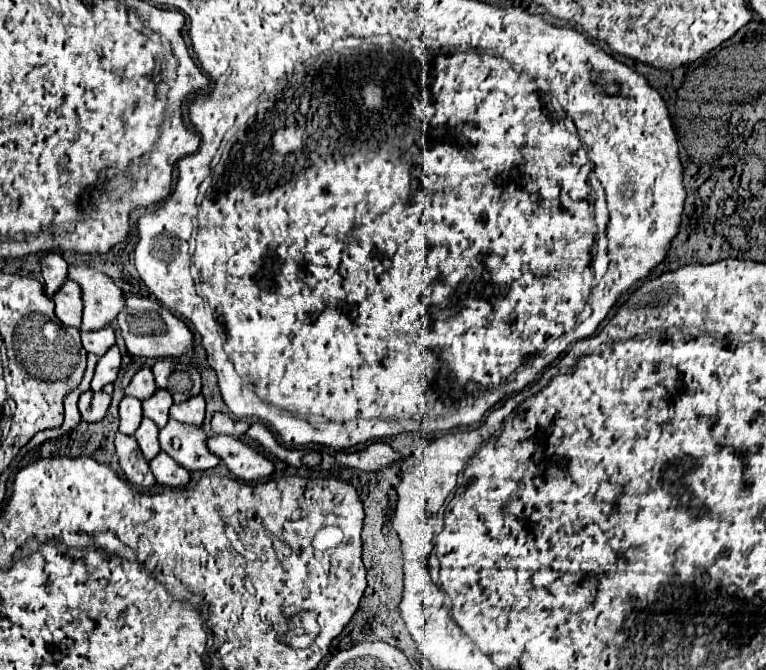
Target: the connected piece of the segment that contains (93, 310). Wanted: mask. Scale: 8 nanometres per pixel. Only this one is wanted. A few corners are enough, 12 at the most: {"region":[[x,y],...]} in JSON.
{"region":[[70,266],[84,300],[80,330],[116,320],[124,292],[102,272]]}

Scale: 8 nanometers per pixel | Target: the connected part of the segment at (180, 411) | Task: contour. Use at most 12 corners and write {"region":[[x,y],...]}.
{"region":[[188,398],[170,408],[170,418],[202,426],[204,398]]}

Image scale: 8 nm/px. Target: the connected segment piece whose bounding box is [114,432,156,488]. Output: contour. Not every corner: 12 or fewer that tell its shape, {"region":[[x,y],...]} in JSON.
{"region":[[118,432],[114,444],[126,478],[136,486],[156,484],[136,438]]}

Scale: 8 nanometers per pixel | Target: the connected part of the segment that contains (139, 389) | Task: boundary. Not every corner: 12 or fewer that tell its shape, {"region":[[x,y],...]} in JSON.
{"region":[[150,368],[134,374],[126,394],[146,400],[156,392]]}

